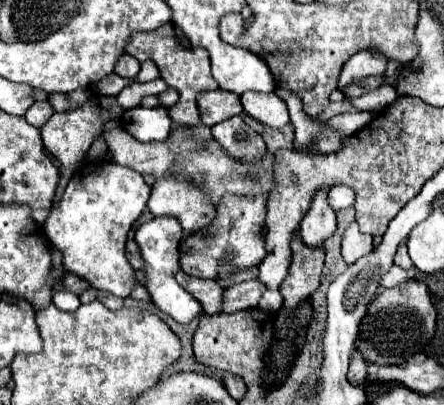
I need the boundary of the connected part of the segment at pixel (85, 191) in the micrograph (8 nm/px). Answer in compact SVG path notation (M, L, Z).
M97 163L97 167L79 169L69 181L63 199L55 209L51 209L45 221L47 239L57 245L63 253L63 265L69 273L75 273L91 283L91 287L109 291L117 297L129 297L135 283L135 269L129 269L129 261L125 259L125 241L127 233L135 228L134 225L145 209L145 201L149 199L151 187L145 183L143 175L121 165L113 163Z

